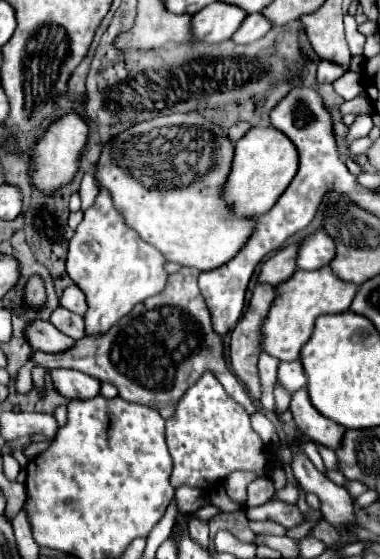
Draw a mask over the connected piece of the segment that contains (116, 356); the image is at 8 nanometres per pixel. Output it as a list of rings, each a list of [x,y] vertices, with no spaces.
[[[181,268],[169,276],[169,282],[161,294],[137,304],[133,312],[123,316],[117,328],[109,328],[105,336],[85,336],[67,352],[33,352],[29,358],[35,366],[43,366],[45,370],[71,368],[99,378],[101,382],[109,382],[119,390],[123,400],[145,404],[157,410],[165,420],[173,416],[181,396],[205,372],[211,372],[221,382],[225,392],[247,410],[247,414],[255,414],[257,408],[253,400],[237,376],[227,368],[223,338],[217,332],[213,334],[211,312],[199,292],[197,278],[197,268]]]

